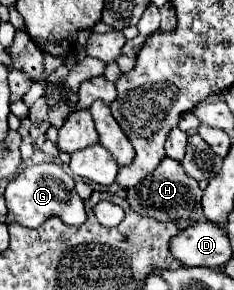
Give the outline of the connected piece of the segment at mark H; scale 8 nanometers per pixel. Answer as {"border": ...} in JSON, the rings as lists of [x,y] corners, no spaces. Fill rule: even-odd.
{"border":[[[165,157],[159,167],[149,175],[149,179],[143,179],[137,183],[137,187],[131,187],[127,191],[127,201],[137,211],[139,215],[149,215],[159,221],[171,221],[179,229],[187,229],[195,225],[197,221],[203,219],[203,209],[201,209],[201,189],[199,183],[193,181],[181,163]]]}

